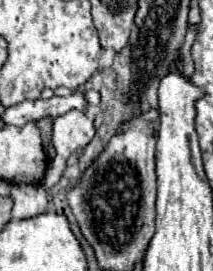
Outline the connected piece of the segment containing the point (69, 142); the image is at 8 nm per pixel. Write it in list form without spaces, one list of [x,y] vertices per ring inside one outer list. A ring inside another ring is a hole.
[[[70,110],[54,120],[52,144],[56,148],[56,156],[46,170],[48,182],[58,182],[62,170],[66,166],[68,156],[74,150],[82,150],[94,136],[94,124],[82,110]]]

